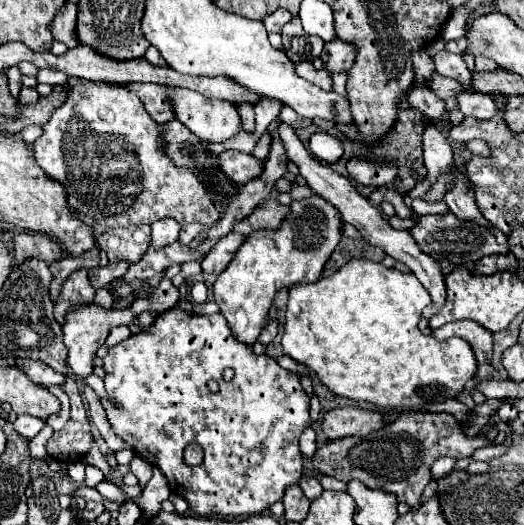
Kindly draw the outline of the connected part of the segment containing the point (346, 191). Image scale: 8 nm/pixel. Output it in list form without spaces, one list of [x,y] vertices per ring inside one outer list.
[[[280,124],[280,138],[284,142],[284,148],[286,148],[286,154],[288,154],[288,160],[296,162],[298,168],[300,168],[300,176],[308,182],[308,186],[318,194],[322,196],[326,202],[330,202],[336,210],[340,210],[340,218],[348,224],[352,224],[360,234],[362,238],[366,238],[370,244],[374,246],[382,246],[384,252],[388,256],[392,256],[394,260],[398,262],[404,262],[410,272],[422,282],[422,286],[428,290],[428,294],[432,296],[432,308],[438,312],[442,306],[444,306],[444,300],[446,300],[446,286],[444,286],[444,274],[442,274],[442,268],[438,266],[438,262],[434,258],[430,258],[428,254],[424,254],[416,240],[410,236],[408,230],[394,230],[388,220],[378,212],[378,208],[374,208],[364,196],[360,196],[356,192],[356,188],[350,184],[350,180],[338,172],[334,172],[332,168],[328,166],[322,166],[316,158],[310,156],[310,152],[302,146],[302,142],[298,140],[298,136],[294,134],[294,130],[286,124]]]

